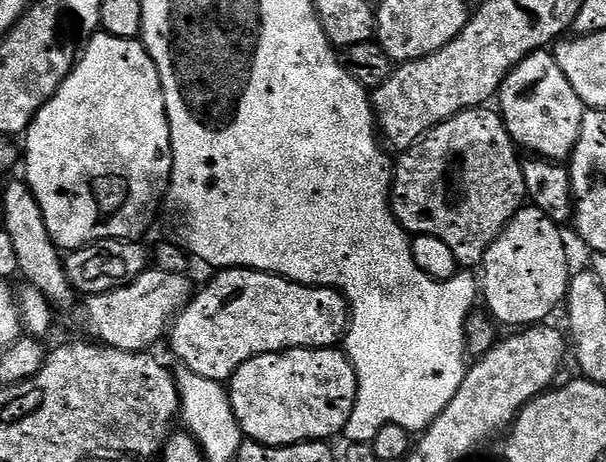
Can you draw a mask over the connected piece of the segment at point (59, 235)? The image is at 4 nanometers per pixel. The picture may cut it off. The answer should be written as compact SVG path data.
M104 32L89 38L85 42L84 52L79 56L75 66L64 83L54 93L54 98L45 105L39 113L35 113L34 122L24 134L26 140L26 153L24 149L24 165L26 161L26 174L24 180L30 190L36 195L36 203L40 203L40 211L44 211L44 223L48 223L48 235L52 235L54 242L63 251L83 249L93 241L107 241L113 237L119 239L142 239L150 229L158 208L162 205L162 196L167 196L170 188L170 172L174 156L170 142L170 124L164 103L164 91L160 83L160 75L154 60L148 55L146 46L141 40L120 39Z

